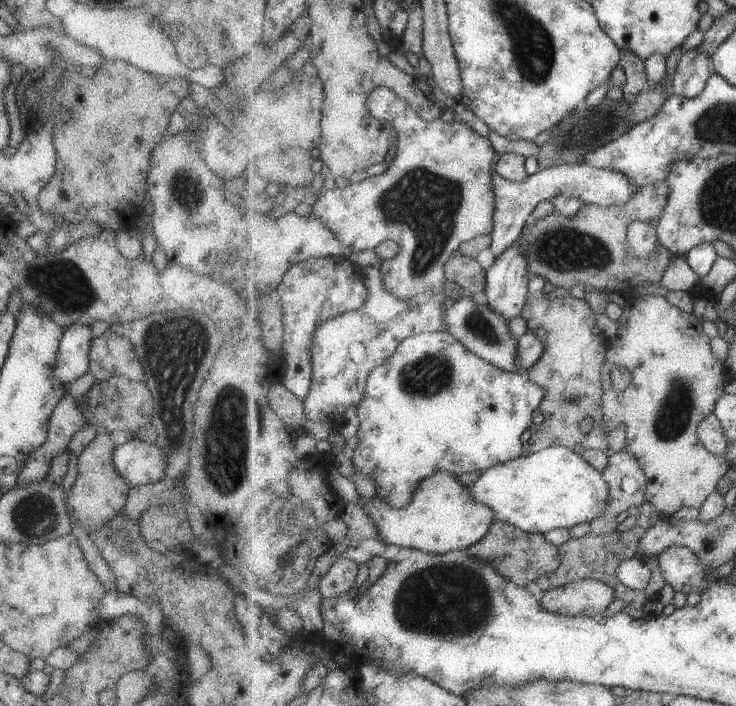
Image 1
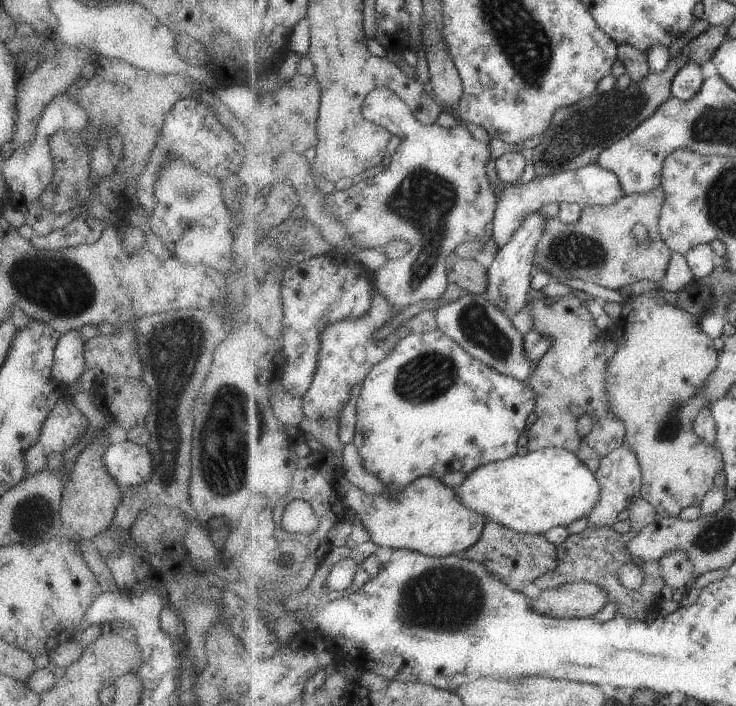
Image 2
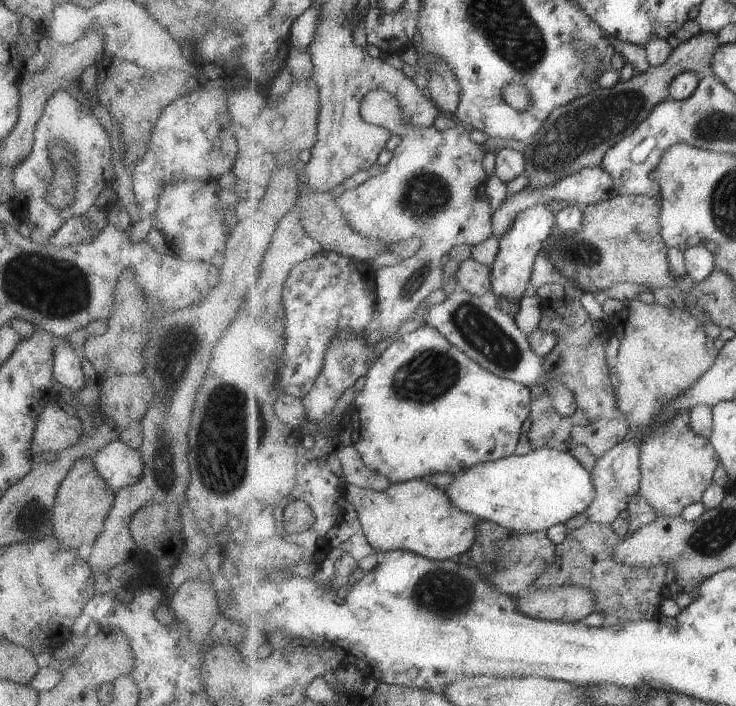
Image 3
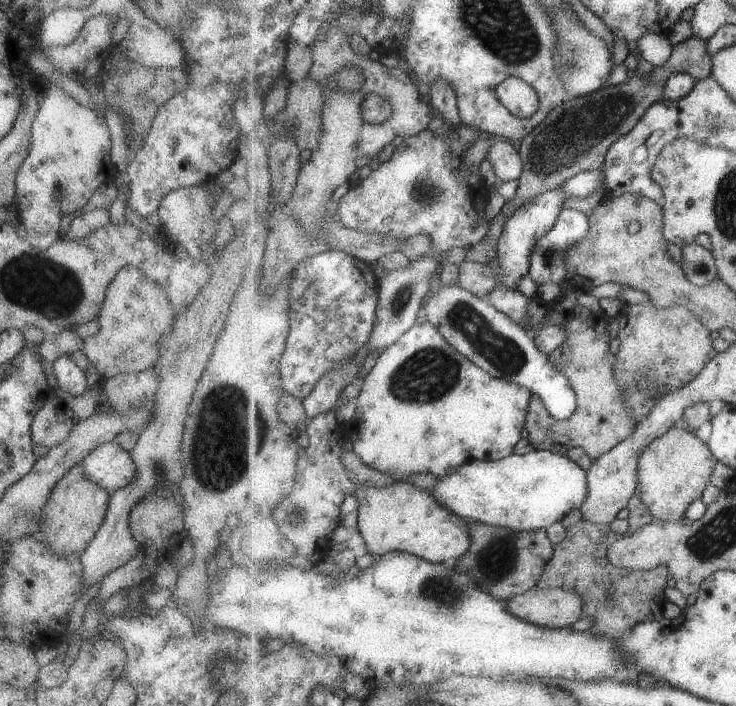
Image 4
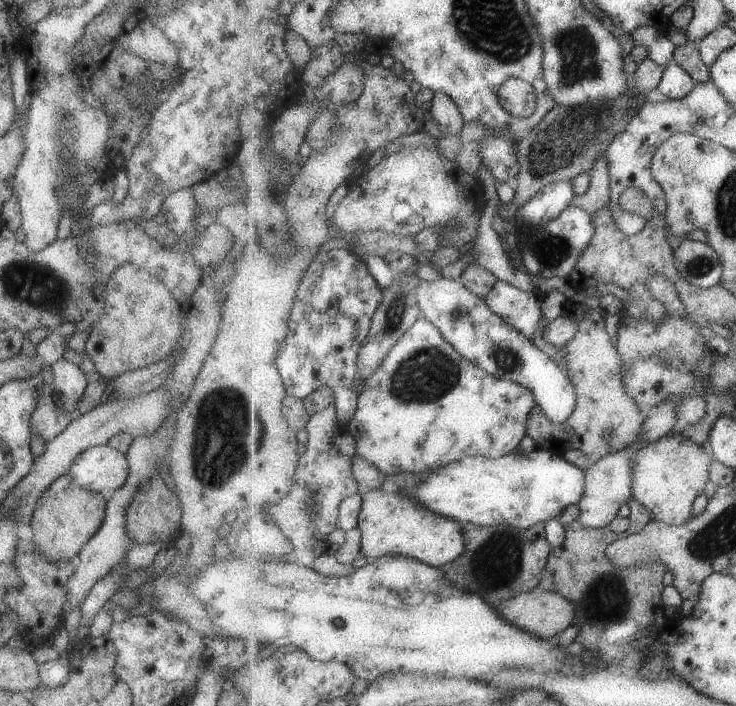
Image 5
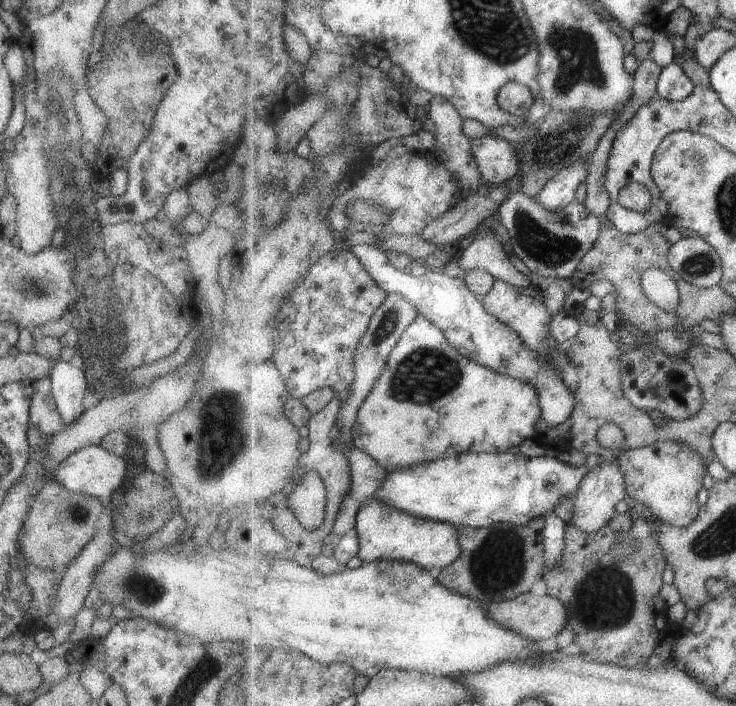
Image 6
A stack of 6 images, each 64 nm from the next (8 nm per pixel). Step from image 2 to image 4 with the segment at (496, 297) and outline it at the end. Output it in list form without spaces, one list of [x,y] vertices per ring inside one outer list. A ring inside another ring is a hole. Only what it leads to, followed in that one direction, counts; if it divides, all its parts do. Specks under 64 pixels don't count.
[[[561,187],[546,190],[528,203],[521,205],[503,224],[503,234],[498,240],[498,257],[501,266],[498,268],[499,284],[511,290],[518,288],[519,283],[530,274],[532,255],[538,240],[542,239],[558,222],[562,213],[563,204],[566,203],[568,194]]]

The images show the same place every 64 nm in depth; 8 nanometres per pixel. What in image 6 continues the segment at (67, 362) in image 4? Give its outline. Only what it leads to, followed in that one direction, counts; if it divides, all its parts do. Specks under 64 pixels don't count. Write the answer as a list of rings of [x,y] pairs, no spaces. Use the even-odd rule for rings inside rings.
[[[59,359],[53,363],[48,376],[57,412],[64,426],[68,425],[84,411],[81,405],[86,387],[83,368],[76,368]]]

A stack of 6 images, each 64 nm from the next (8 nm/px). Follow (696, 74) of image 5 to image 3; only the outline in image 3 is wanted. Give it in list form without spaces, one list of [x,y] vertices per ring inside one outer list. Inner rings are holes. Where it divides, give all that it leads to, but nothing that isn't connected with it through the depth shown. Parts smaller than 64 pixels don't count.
[[[720,30],[710,32],[699,32],[694,37],[681,43],[671,53],[669,60],[661,66],[652,66],[643,74],[634,74],[627,81],[618,81],[618,83],[605,89],[600,87],[593,92],[591,96],[579,96],[569,104],[556,108],[546,123],[539,129],[537,135],[533,136],[534,141],[527,144],[524,152],[526,156],[526,171],[531,174],[527,187],[546,187],[558,183],[565,175],[576,173],[585,167],[596,167],[602,164],[604,154],[623,138],[629,136],[649,115],[650,112],[663,101],[667,100],[670,93],[670,84],[685,71],[703,72],[705,68],[713,66],[714,56],[720,44]]]

